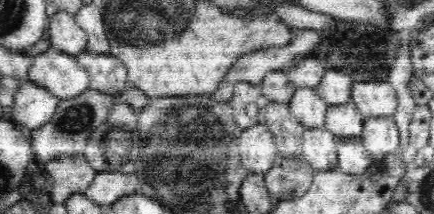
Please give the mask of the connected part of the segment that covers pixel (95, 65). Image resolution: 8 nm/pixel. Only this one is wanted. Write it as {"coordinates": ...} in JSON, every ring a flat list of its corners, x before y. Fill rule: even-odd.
{"coordinates":[[82,50,75,58,90,75,90,89,106,95,121,94,127,81,128,69,117,56]]}

